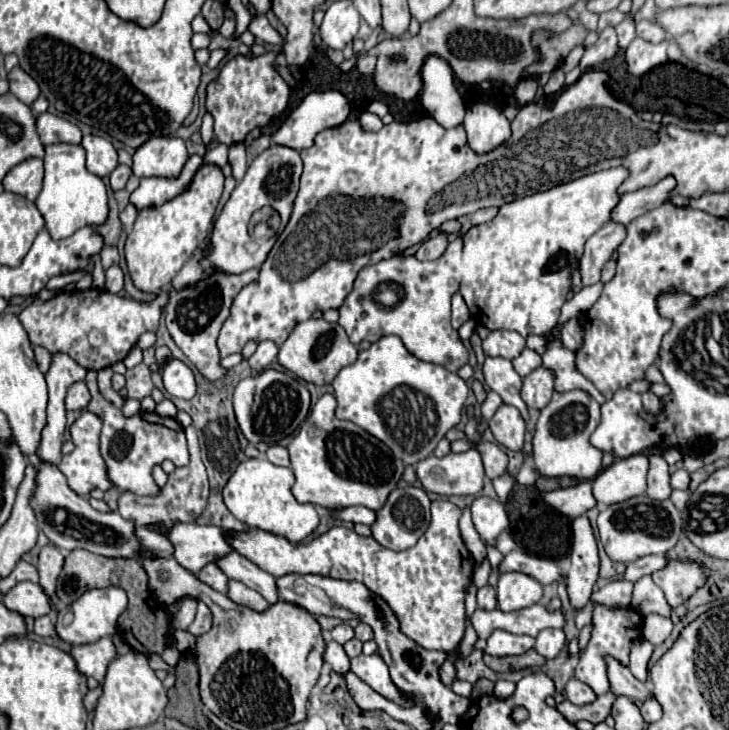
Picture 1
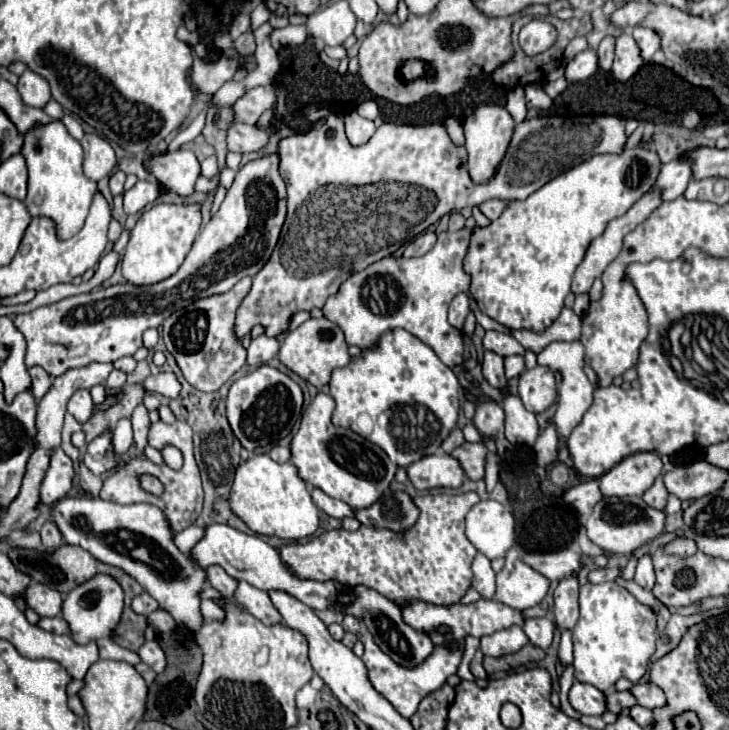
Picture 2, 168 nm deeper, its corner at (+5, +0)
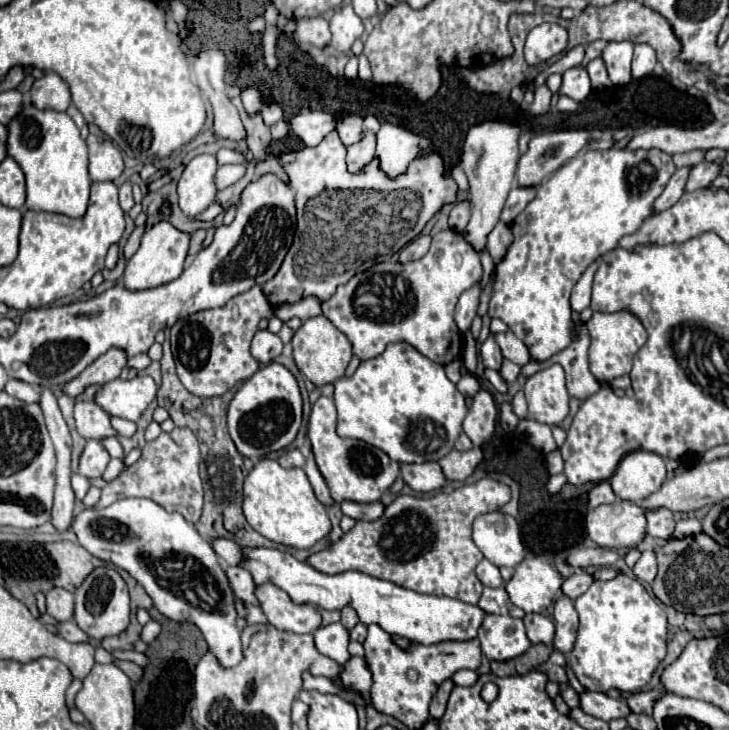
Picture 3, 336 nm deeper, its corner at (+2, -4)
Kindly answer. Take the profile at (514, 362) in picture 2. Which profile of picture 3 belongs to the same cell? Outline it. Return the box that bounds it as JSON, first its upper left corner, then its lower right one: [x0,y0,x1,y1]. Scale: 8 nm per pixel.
[499,361,521,383]

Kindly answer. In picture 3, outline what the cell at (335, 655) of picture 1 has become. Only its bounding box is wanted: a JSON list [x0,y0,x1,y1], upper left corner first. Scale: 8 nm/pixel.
[343,657,371,703]

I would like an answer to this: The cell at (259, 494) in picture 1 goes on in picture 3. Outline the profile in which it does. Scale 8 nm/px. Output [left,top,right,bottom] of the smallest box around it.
[243,459,331,549]

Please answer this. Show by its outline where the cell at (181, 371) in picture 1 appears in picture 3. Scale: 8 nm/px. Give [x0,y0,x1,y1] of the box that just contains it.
[93,375,157,421]

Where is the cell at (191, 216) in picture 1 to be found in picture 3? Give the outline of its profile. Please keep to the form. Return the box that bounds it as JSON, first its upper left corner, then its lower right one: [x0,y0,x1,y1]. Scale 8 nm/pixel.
[123,221,189,291]

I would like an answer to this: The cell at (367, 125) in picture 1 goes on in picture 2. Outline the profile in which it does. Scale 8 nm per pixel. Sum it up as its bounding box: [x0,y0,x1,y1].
[346,111,376,145]

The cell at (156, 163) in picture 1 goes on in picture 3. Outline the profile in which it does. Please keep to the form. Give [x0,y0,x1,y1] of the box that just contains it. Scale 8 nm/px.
[177,155,217,217]

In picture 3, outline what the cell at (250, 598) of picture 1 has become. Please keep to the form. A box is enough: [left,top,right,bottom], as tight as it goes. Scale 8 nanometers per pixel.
[259,583,321,633]

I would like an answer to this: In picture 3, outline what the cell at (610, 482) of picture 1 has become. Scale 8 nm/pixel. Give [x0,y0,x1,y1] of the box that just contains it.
[609,449,665,503]

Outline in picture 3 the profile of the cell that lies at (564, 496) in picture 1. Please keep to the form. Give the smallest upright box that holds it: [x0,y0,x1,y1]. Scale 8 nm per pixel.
[589,481,617,507]

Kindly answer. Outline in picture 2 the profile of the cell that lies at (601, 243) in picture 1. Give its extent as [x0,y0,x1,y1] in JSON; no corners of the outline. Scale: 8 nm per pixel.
[572,191,662,295]

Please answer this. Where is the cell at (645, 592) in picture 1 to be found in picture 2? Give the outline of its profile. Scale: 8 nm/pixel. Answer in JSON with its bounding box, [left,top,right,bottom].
[634,555,656,591]

